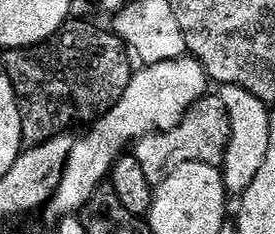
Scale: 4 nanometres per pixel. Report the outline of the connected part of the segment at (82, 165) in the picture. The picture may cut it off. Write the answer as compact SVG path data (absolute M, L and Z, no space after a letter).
M192 57L142 66L127 85L127 93L123 93L116 105L84 132L86 135L82 139L74 142L71 157L67 157L59 185L51 196L51 207L53 203L57 217L69 217L80 212L98 187L110 178L113 164L121 158L125 146L135 144L145 135L169 131L179 125L184 114L206 96L205 86L210 86L210 83L201 64Z

